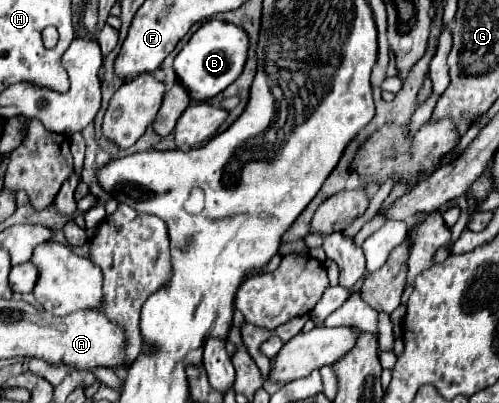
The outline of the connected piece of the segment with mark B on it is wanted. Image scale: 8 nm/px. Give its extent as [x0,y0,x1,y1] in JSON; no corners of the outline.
[173,20,249,102]

